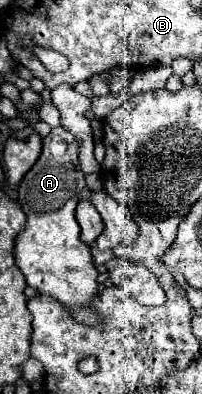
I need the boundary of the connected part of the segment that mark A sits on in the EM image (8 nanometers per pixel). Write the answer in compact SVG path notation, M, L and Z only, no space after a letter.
M54 127L42 143L40 159L18 187L18 201L26 213L26 227L16 237L16 265L30 287L62 303L78 323L102 327L102 313L92 307L92 301L100 295L92 247L80 239L80 227L74 217L80 189L84 189L84 173L78 165L80 143L64 127Z

